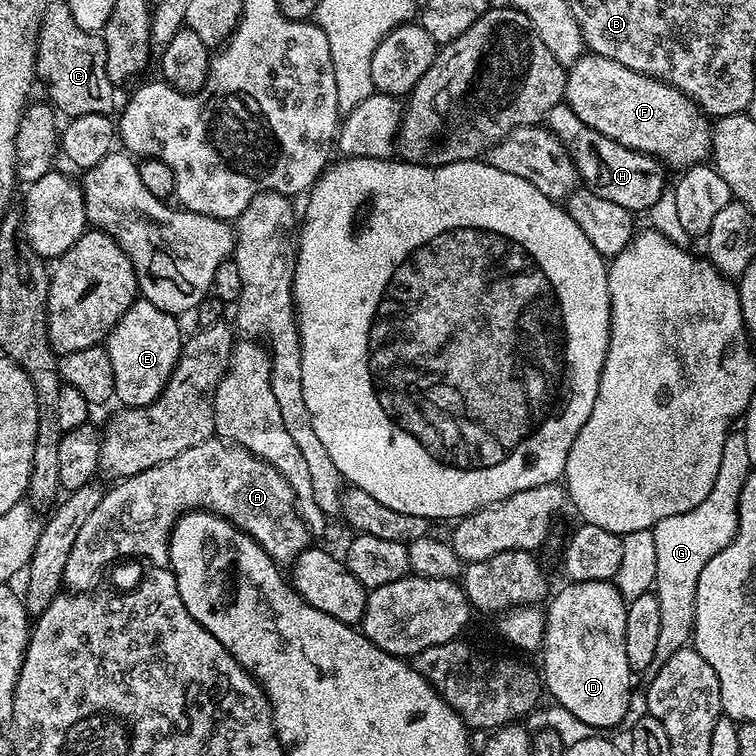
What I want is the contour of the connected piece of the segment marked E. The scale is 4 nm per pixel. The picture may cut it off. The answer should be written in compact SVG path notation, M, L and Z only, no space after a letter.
M143 298L136 299L112 327L106 347L110 366L114 370L115 399L125 408L145 408L162 394L170 374L180 357L182 335L176 325L177 317L152 305Z

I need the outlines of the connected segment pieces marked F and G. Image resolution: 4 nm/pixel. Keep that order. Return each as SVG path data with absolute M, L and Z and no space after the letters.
M585 54L575 60L566 72L563 103L568 104L586 126L606 134L606 138L614 138L614 142L630 150L653 156L669 169L685 170L705 163L711 157L712 124L700 105L695 104L682 90L663 84L661 80L655 80L653 76L638 70L630 70L622 66L622 62L595 54Z
M731 431L724 437L722 457L710 494L686 514L662 518L662 521L651 529L654 534L654 546L657 548L654 591L661 607L661 629L658 632L651 671L661 669L678 650L689 643L696 620L697 578L706 562L724 550L733 540L737 532L738 498L753 468L750 454L747 453L744 432Z

